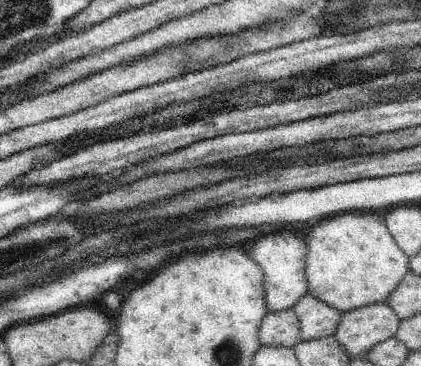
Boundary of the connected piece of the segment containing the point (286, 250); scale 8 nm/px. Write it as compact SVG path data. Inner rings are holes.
M288 227L268 231L253 241L251 255L254 257L254 261L258 261L258 265L262 265L262 269L264 269L265 301L269 312L278 313L284 309L294 308L298 301L306 295L308 291L305 263L307 253L306 233Z

